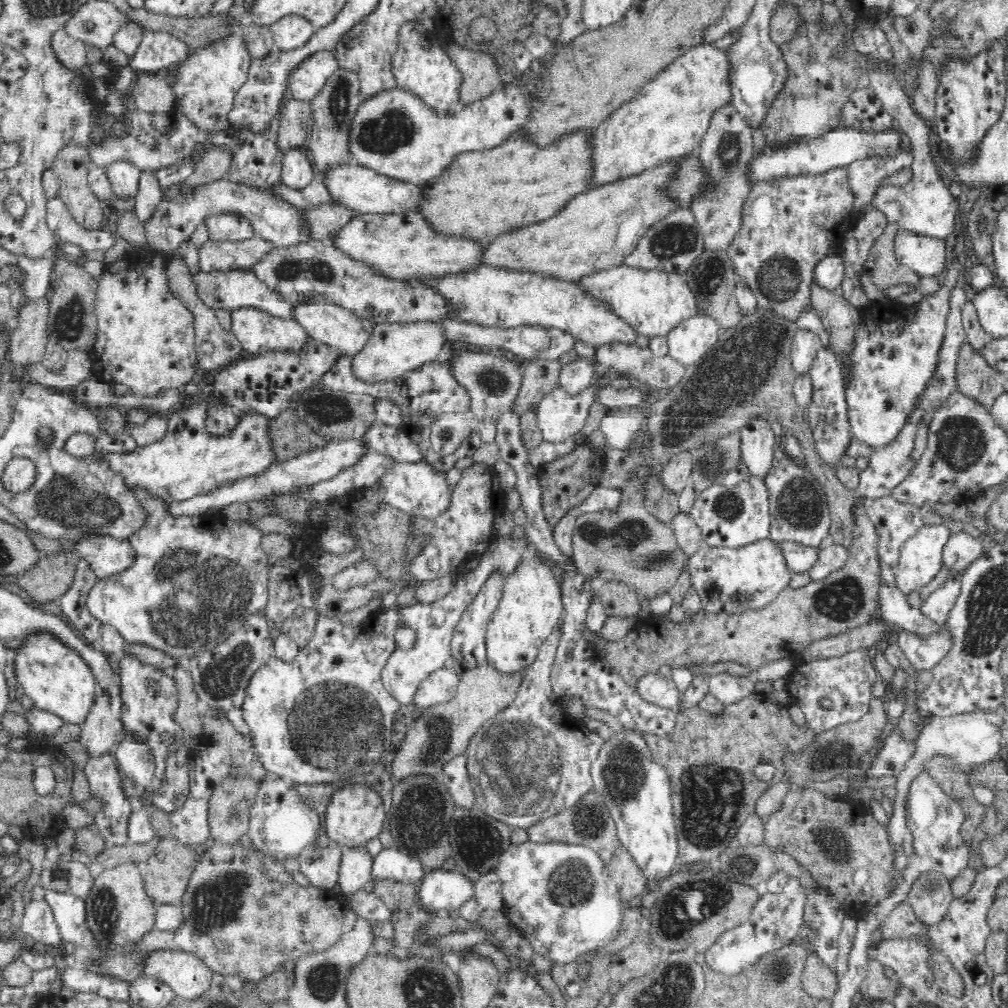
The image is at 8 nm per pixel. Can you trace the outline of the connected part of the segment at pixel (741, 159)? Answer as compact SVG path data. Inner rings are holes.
M731 105L712 119L710 128L697 149L697 160L702 168L702 180L698 192L692 194L690 210L703 233L705 247L726 249L741 234L743 209L753 188L754 145L752 131L746 128L744 119Z

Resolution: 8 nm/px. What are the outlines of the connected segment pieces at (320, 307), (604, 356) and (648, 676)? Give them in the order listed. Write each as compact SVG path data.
M314 294L312 300L308 300L307 306L300 306L295 303L294 314L297 321L306 327L313 340L328 346L335 345L344 355L354 357L368 344L373 333L374 324L346 308L337 306L322 294Z
M609 342L597 344L595 347L595 357L602 369L616 371L619 373L630 373L643 383L643 385L650 386L655 390L660 388L668 388L668 386L674 386L678 384L678 380L682 376L685 367L676 362L668 354L657 356L649 347L638 347L634 343L623 342Z
M647 672L638 676L634 688L642 700L649 704L676 712L679 711L678 706L682 694L678 693L678 689L670 678L666 678L658 672Z

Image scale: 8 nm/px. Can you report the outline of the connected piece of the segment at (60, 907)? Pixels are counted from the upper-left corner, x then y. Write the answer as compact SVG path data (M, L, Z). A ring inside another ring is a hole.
M56 890L44 891L45 903L51 908L51 913L59 928L60 937L80 944L88 944L86 936L85 901L72 893L62 893Z

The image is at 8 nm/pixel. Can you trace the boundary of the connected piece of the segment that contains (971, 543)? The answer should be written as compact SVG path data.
M966 532L952 533L943 550L944 564L955 575L968 568L983 551L981 539L972 538Z

